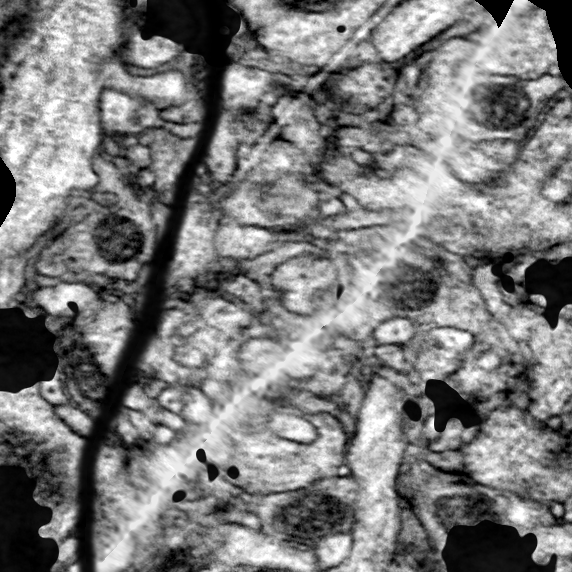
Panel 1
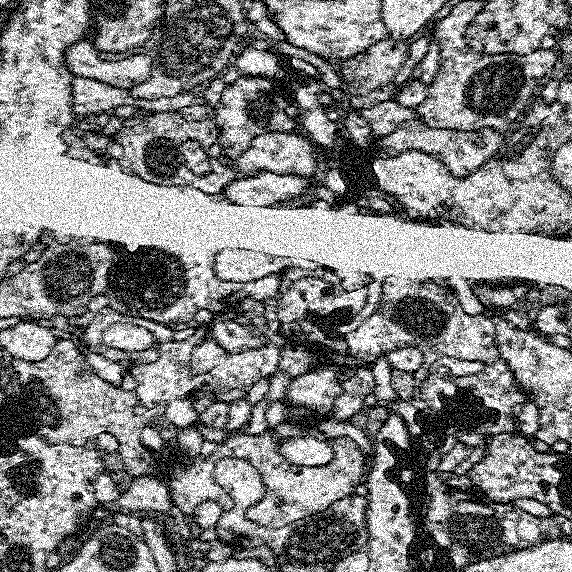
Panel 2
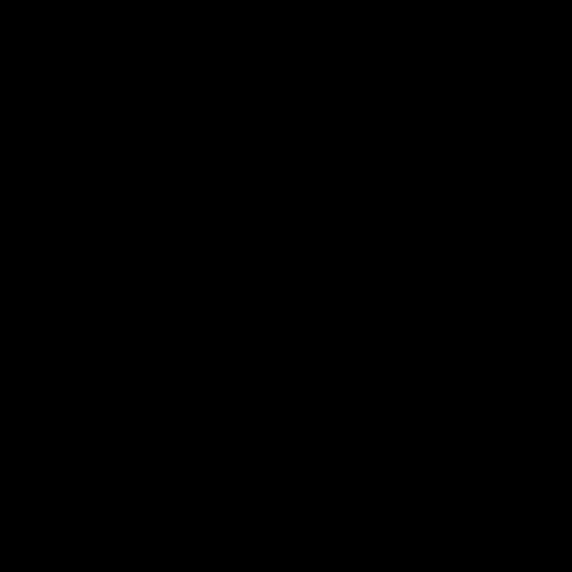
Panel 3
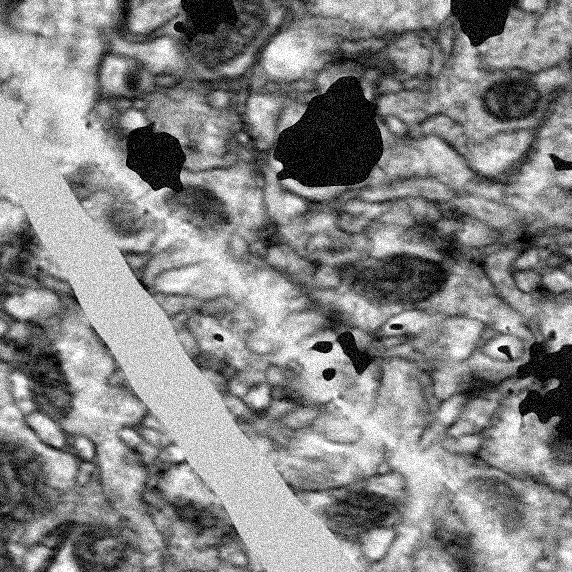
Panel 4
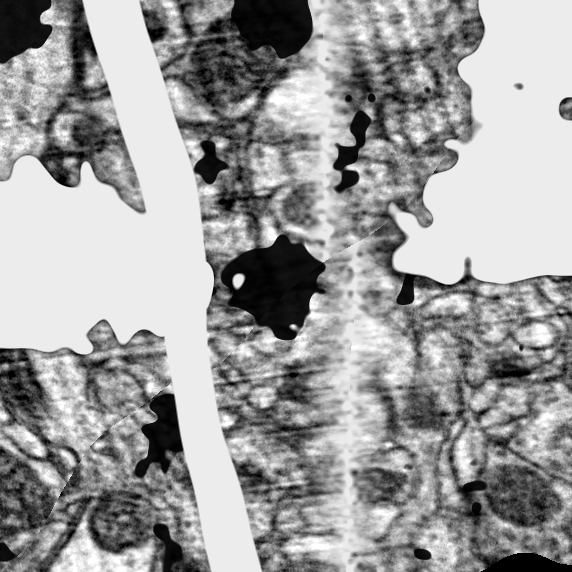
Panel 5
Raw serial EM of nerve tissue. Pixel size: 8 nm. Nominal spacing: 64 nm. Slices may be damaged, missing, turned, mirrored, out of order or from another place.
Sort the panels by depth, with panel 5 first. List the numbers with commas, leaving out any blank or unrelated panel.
5, 4, 1, 2

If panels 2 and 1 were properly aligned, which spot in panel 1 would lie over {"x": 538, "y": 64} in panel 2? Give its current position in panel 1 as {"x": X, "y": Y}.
{"x": 544, "y": 89}

